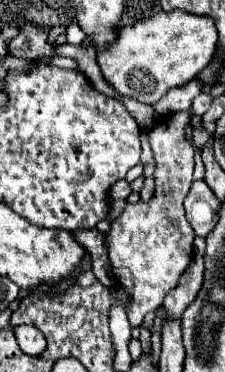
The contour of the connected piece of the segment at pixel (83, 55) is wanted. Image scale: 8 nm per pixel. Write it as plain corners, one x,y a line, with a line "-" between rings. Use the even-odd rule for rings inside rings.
62,44
62,46
56,46
54,48
58,56
68,56
68,58
74,58
80,66
80,72
86,74
86,78
90,78
90,84
102,92
102,94
108,94
108,96
114,96
114,92
110,90
110,86
106,86
106,82
102,82
102,74
98,70
98,64
96,64
96,50
90,46
90,44

